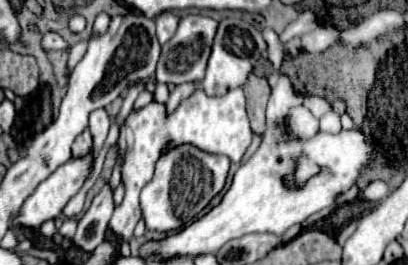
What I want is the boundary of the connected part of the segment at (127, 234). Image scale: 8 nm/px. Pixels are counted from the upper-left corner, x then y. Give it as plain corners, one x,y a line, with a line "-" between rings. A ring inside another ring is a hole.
198,86
196,94
186,98
170,116
166,116
164,104
156,104
156,102
150,102
140,112
132,112
128,116
124,128
120,130
120,140
118,140
120,152
126,152
124,168
122,168
122,180
126,184
126,194
124,194
122,204
116,206
116,210
114,210
110,228
124,242
132,240
134,228
136,228
138,220
142,218
142,210
138,206
138,196
140,196
140,190
144,188
144,184
152,178
154,164
162,150
178,146
178,144
194,144
206,152
224,154
234,164
238,164
242,160
242,156
246,154
252,138
254,138
254,132
248,122
242,88
230,90
224,96
206,96
206,92
202,92
202,88

